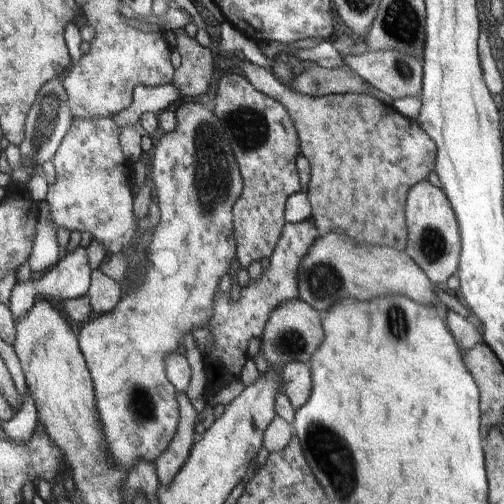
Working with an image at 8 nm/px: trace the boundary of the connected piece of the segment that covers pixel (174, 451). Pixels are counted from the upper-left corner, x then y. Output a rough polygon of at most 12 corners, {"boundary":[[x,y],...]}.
{"boundary":[[177,394],[179,428],[155,458],[159,484],[171,484],[193,442],[195,418],[185,394]]}

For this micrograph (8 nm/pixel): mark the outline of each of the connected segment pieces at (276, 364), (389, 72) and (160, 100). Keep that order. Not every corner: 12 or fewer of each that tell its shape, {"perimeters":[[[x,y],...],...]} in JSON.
{"perimeters":[[[299,298],[271,310],[267,366],[307,366],[323,342],[319,312]],[[397,50],[343,56],[373,90],[419,98],[423,62]],[[173,84],[137,86],[133,102],[113,116],[119,130],[141,114],[163,112],[181,94]]]}

